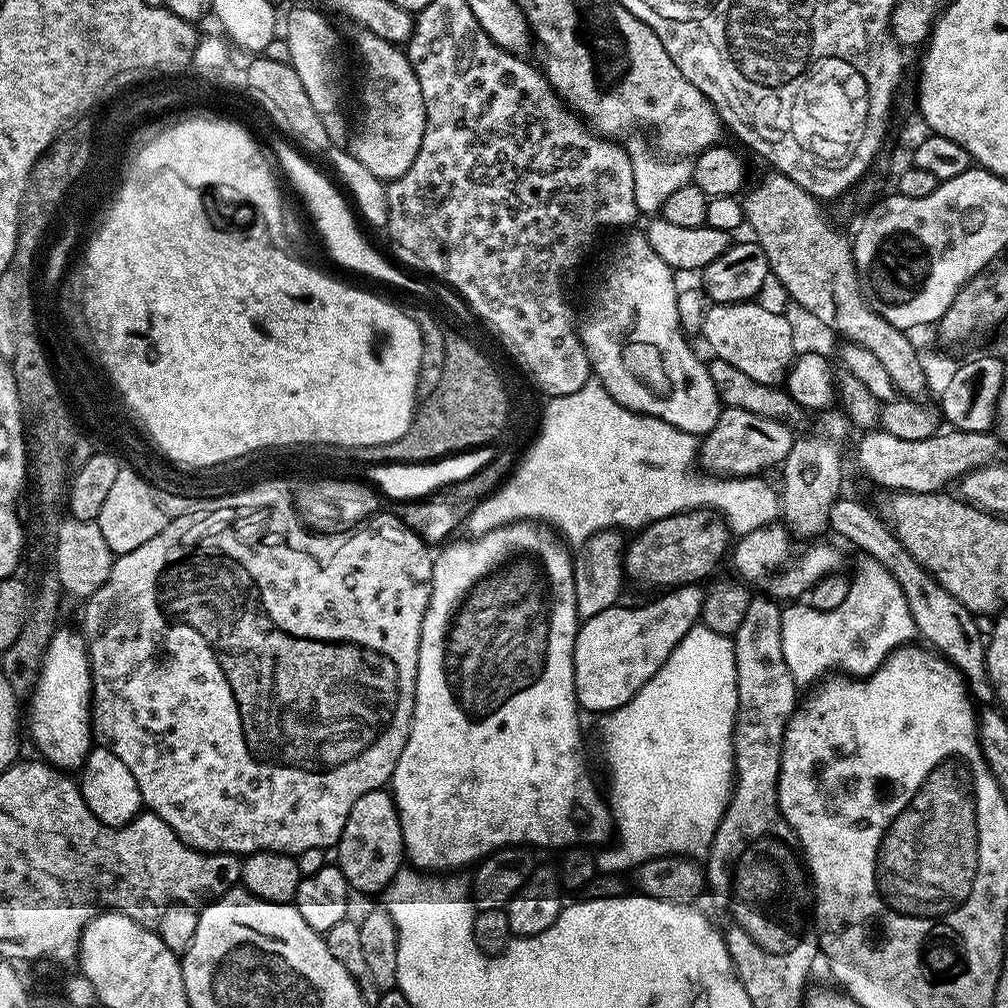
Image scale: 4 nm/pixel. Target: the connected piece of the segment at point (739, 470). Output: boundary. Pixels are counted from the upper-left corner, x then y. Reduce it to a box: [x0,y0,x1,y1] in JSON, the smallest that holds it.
[698,407,794,478]

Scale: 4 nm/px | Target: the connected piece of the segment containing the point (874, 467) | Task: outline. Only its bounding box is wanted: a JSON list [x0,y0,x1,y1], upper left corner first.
[856,430,1001,492]

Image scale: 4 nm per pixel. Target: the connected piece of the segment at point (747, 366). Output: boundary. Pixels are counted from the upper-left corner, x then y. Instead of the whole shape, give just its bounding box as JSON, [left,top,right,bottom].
[702,302,796,385]

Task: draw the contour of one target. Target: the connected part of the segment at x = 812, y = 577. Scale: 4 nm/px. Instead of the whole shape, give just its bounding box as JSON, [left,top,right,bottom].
[730,522,844,602]

